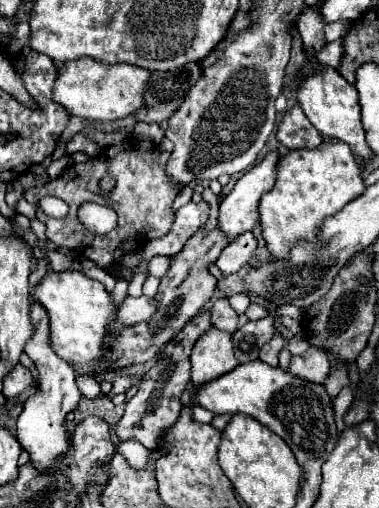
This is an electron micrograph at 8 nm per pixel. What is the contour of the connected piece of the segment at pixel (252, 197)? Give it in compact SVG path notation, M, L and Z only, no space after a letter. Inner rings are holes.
M270 151L268 155L264 155L264 159L260 163L256 163L250 171L246 171L238 183L234 185L234 189L230 191L230 195L220 203L220 213L218 213L218 225L220 229L228 235L230 241L234 241L240 233L244 231L252 231L254 225L258 225L258 205L264 193L268 193L276 181L276 173L278 173L278 163L280 163L282 153L280 151Z

